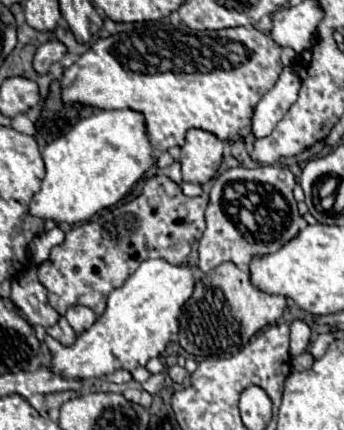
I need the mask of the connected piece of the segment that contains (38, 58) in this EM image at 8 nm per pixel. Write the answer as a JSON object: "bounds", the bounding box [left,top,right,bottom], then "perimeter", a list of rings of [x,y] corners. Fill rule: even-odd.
{"bounds":[33,40,67,76],"perimeter":[[[53,40],[53,42],[47,42],[47,44],[41,44],[35,52],[35,58],[33,58],[33,68],[39,76],[45,76],[49,74],[49,66],[53,62],[59,62],[63,58],[63,54],[67,52],[67,48],[59,42],[59,40]]]}

